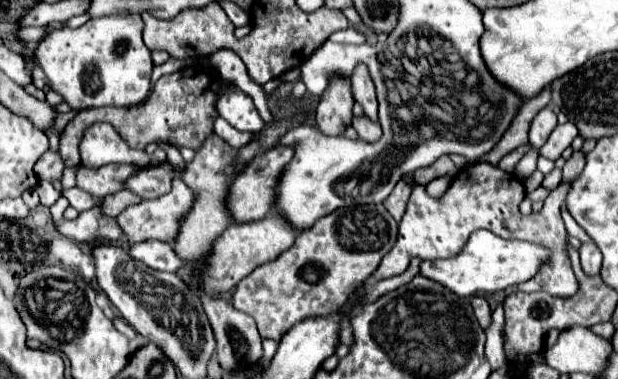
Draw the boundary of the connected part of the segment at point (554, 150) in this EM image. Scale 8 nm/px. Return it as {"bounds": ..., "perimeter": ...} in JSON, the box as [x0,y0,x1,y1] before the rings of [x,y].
{"bounds":[541,122,579,158],"perimeter":[[[571,122],[557,126],[557,128],[553,130],[553,134],[549,136],[547,144],[541,148],[541,154],[547,158],[559,158],[563,150],[571,146],[571,142],[575,140],[577,134],[579,134],[579,132],[577,132],[577,128],[575,128]]]}

